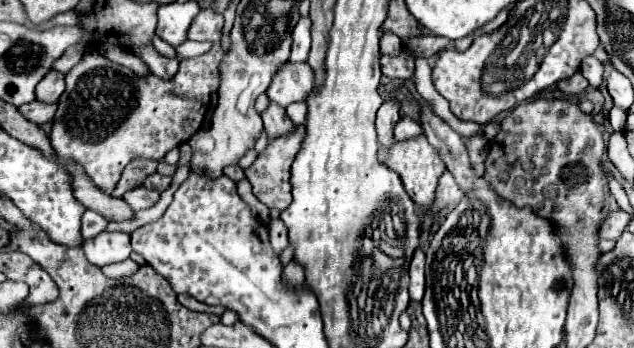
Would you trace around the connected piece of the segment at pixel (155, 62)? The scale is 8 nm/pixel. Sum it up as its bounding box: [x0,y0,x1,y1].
[134,45,178,79]

